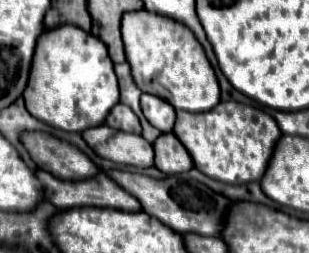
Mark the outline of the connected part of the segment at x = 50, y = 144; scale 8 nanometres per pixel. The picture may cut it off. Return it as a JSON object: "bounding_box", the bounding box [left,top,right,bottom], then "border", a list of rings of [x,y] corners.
{"bounding_box":[21,131,99,179],"border":[[[25,131],[21,133],[21,143],[39,169],[53,173],[59,179],[87,179],[99,171],[93,161],[75,145],[61,141],[51,133]]]}

